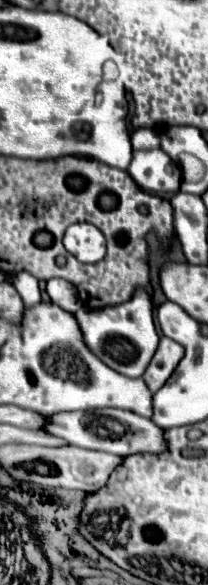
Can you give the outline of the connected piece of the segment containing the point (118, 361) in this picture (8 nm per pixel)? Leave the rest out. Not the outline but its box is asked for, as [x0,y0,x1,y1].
[76,288,158,378]

